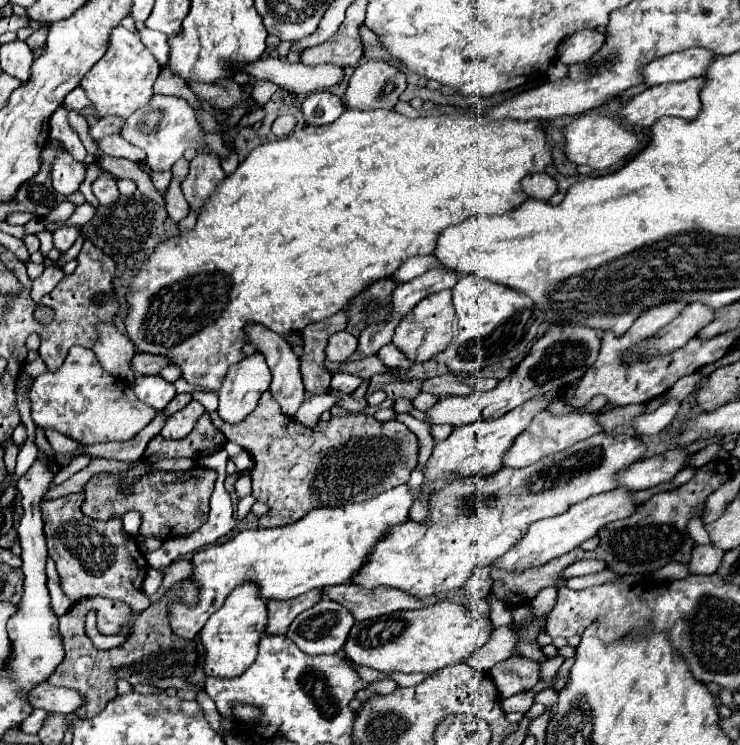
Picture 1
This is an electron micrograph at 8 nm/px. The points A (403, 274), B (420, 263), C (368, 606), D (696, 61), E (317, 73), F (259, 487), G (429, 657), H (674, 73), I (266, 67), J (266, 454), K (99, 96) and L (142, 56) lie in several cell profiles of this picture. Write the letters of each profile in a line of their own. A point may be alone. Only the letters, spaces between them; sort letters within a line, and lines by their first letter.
A B
C
D H
E I
F J
G
K L

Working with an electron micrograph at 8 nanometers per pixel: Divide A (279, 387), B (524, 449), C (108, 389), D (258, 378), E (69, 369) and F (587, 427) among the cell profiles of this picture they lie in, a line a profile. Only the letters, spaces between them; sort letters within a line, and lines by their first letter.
A
B F
C E
D

